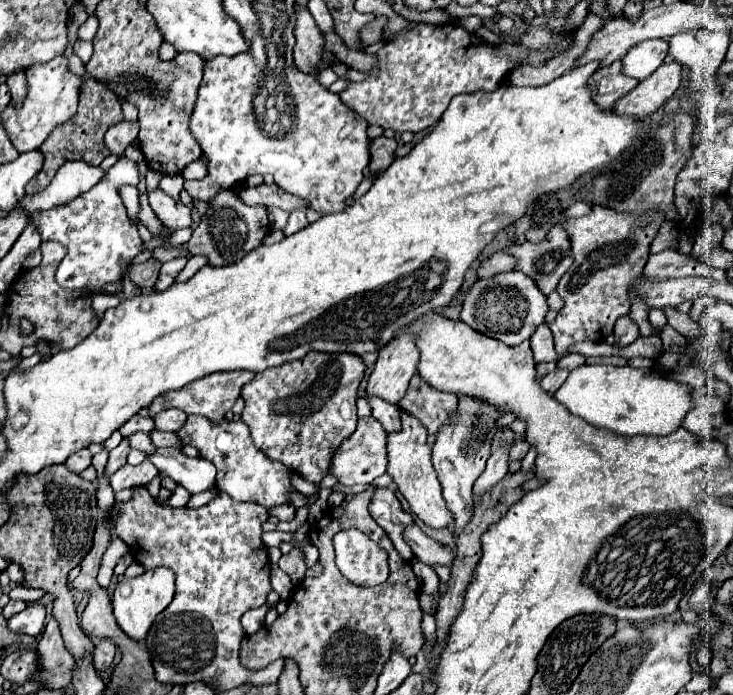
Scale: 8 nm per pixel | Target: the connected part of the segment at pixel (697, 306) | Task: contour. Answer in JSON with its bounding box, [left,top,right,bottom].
[689,296,715,320]

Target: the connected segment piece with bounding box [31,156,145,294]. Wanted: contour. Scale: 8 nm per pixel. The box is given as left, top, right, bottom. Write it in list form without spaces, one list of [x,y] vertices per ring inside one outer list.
[[[121,156],[117,164],[105,172],[103,180],[89,192],[77,196],[69,204],[31,214],[31,222],[41,234],[41,240],[55,240],[67,248],[67,256],[57,268],[59,286],[67,290],[89,290],[91,294],[101,294],[105,284],[121,282],[125,266],[133,264],[133,258],[145,250],[137,226],[129,222],[127,210],[119,196],[119,188],[129,182],[137,182],[137,168],[135,162]]]

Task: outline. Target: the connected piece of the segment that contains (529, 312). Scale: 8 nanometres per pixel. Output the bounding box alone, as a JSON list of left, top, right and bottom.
[461,270,549,346]

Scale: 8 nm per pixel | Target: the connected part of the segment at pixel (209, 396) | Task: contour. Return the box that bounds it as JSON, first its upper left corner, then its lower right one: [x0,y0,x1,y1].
[149,372,255,424]

